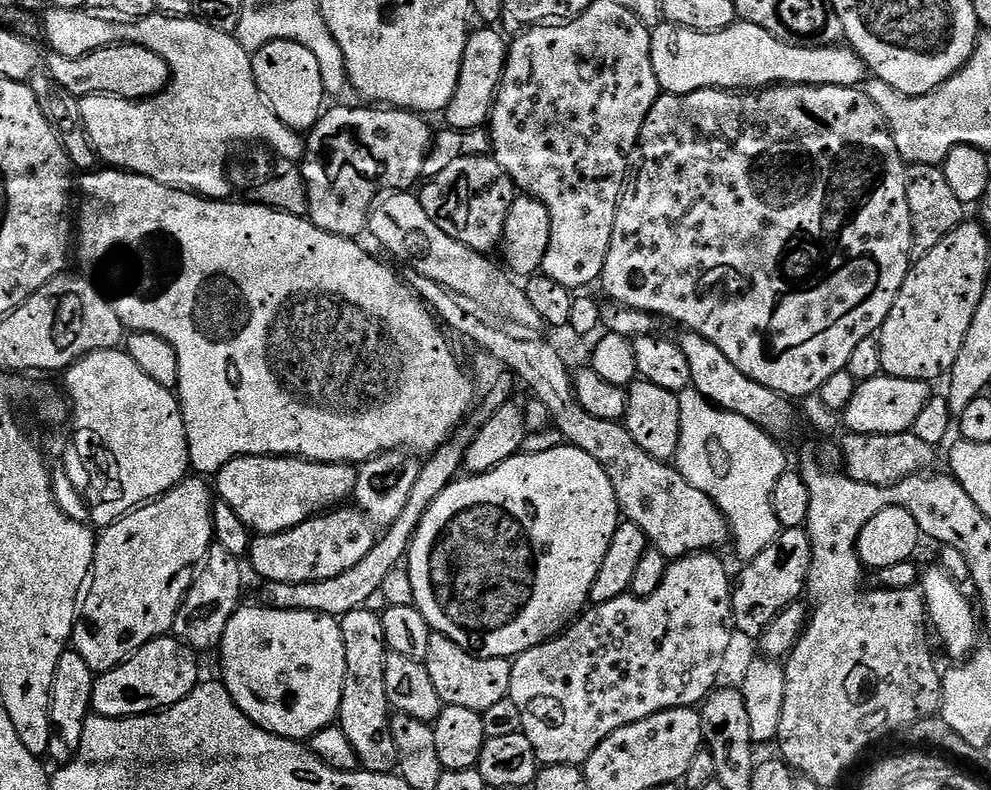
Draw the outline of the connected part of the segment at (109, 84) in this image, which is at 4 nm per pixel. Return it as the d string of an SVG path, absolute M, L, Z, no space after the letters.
M117 42L104 45L82 56L48 54L47 75L77 98L91 95L110 95L124 100L152 99L167 88L171 80L169 64L161 55L154 54L141 44Z

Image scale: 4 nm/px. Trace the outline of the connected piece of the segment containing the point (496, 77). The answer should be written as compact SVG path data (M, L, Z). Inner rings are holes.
M480 26L469 31L466 50L462 54L462 70L458 74L458 86L454 98L450 98L448 107L443 109L443 123L449 128L474 130L483 128L491 121L492 107L502 82L502 74L508 61L509 37L499 27Z

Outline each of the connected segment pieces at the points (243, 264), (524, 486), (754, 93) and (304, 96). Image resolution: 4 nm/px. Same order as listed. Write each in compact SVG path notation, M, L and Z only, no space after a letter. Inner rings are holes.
M111 166L103 170L105 172L93 170L81 175L78 180L79 195L80 192L84 195L80 220L78 216L80 264L85 268L81 269L102 285L114 310L118 310L118 318L125 329L158 334L158 338L166 338L166 342L174 346L178 354L180 413L184 415L188 462L193 473L215 474L239 456L301 456L303 460L359 466L365 460L392 449L417 448L423 454L431 454L465 423L474 407L472 380L464 373L448 341L449 333L432 309L404 283L401 273L375 260L366 249L356 245L359 243L355 239L323 232L305 217L280 212L265 204L210 200L183 188L159 184L154 182L154 178L146 178L136 172L117 170Z
M561 446L545 452L524 452L511 456L494 470L468 474L453 480L446 486L446 490L442 490L442 494L438 494L430 510L426 510L406 557L408 584L412 587L411 603L422 614L422 618L426 618L433 632L441 632L443 636L450 638L450 642L458 642L462 650L482 658L521 656L526 650L563 632L569 622L585 611L589 603L590 586L594 586L594 578L598 578L598 566L602 566L602 558L606 558L606 550L610 550L610 542L621 523L622 513L616 490L604 467L590 454L586 454L586 450Z
M790 84L787 86L773 86L759 90L729 90L726 88L703 88L690 94L673 96L661 94L654 102L650 114L646 114L646 122L642 126L640 143L630 161L628 179L624 181L624 193L620 196L618 214L614 218L614 234L610 234L610 250L606 254L604 263L604 275L602 285L609 301L617 304L625 304L634 310L646 310L661 318L677 320L683 327L691 332L696 332L708 339L726 354L726 358L738 366L742 374L762 386L769 387L781 396L795 398L794 396L808 396L819 393L826 378L833 374L845 371L850 362L850 354L854 354L854 346L862 342L862 338L870 338L879 333L880 327L886 322L886 314L890 314L890 306L894 306L894 298L898 298L898 290L902 290L902 282L906 278L910 261L913 259L914 245L912 242L912 219L910 218L910 202L906 198L906 186L908 185L908 168L906 161L898 154L898 146L894 146L892 132L888 129L888 123L884 120L882 110L874 106L867 91L855 88L839 88L838 86L816 87L814 84Z
M275 40L251 53L252 73L264 101L295 132L312 131L326 111L326 93L322 82L322 70L318 70L318 58L298 42Z

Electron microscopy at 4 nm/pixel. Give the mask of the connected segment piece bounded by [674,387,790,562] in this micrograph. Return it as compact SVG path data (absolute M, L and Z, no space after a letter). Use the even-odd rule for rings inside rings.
M691 388L679 393L680 413L680 444L676 447L675 467L679 468L682 478L690 486L698 486L702 494L709 496L720 508L720 513L728 518L731 539L736 540L736 552L741 561L747 562L758 558L766 546L770 546L781 534L781 526L776 517L773 496L782 474L789 471L788 456L779 448L777 437L769 435L752 421L740 417L736 413L716 407L702 394Z

